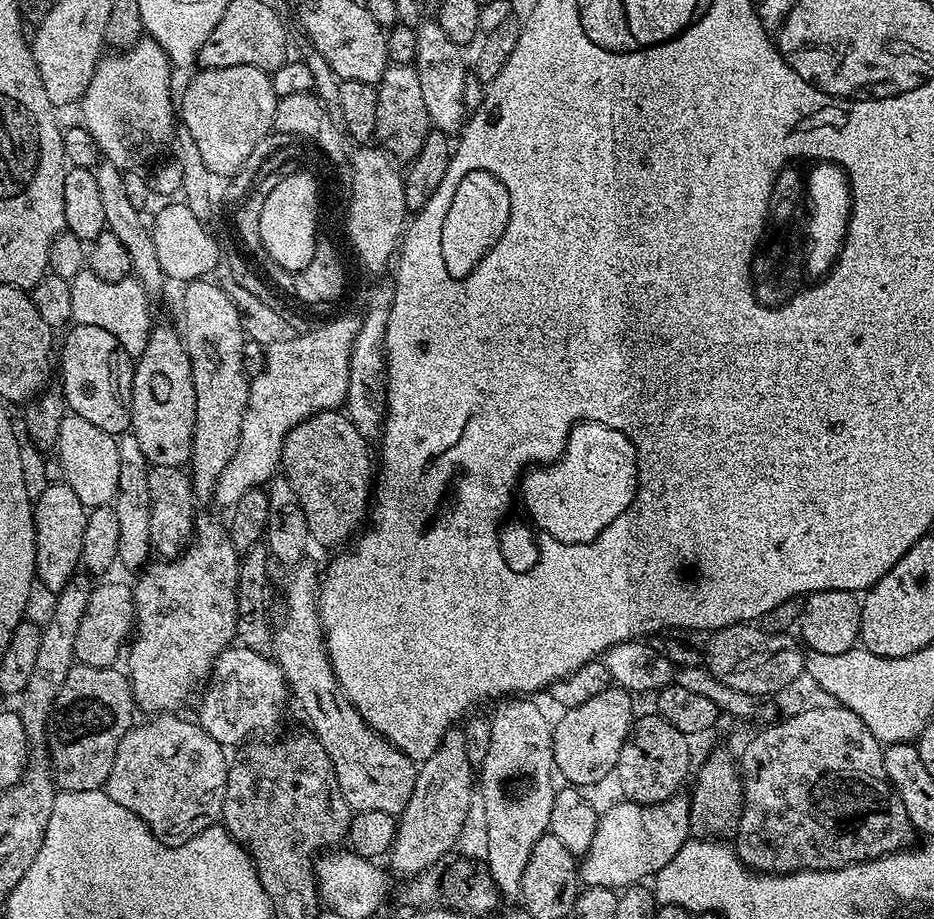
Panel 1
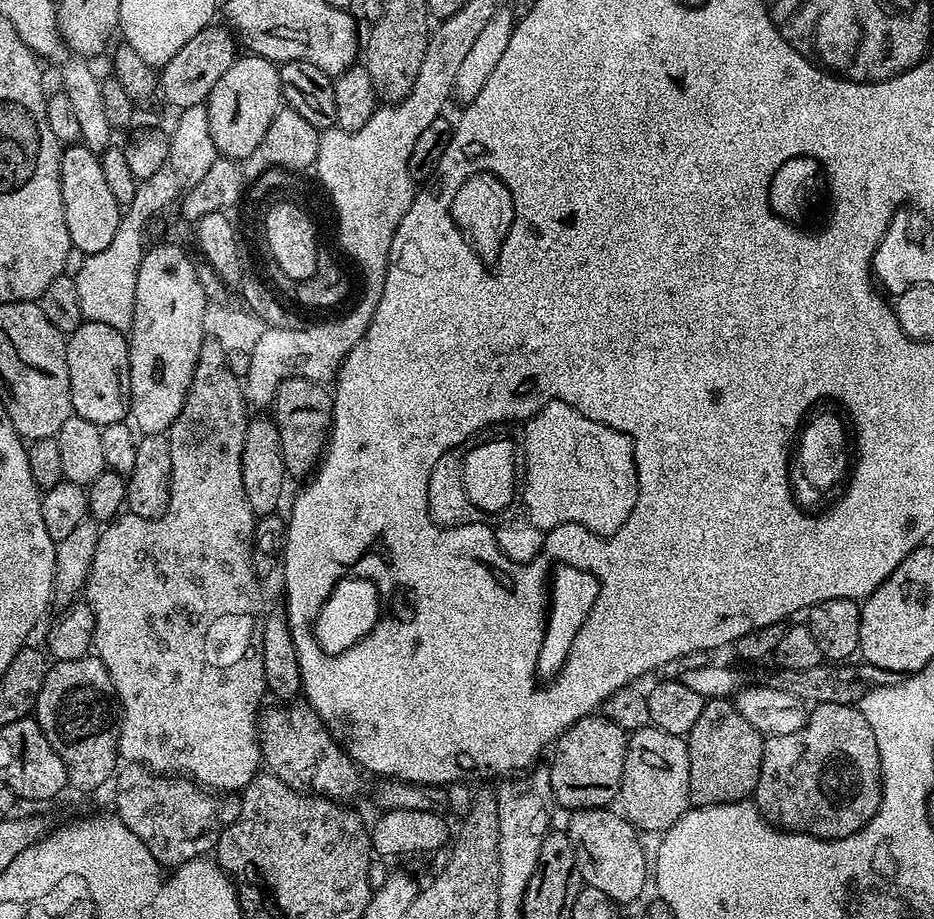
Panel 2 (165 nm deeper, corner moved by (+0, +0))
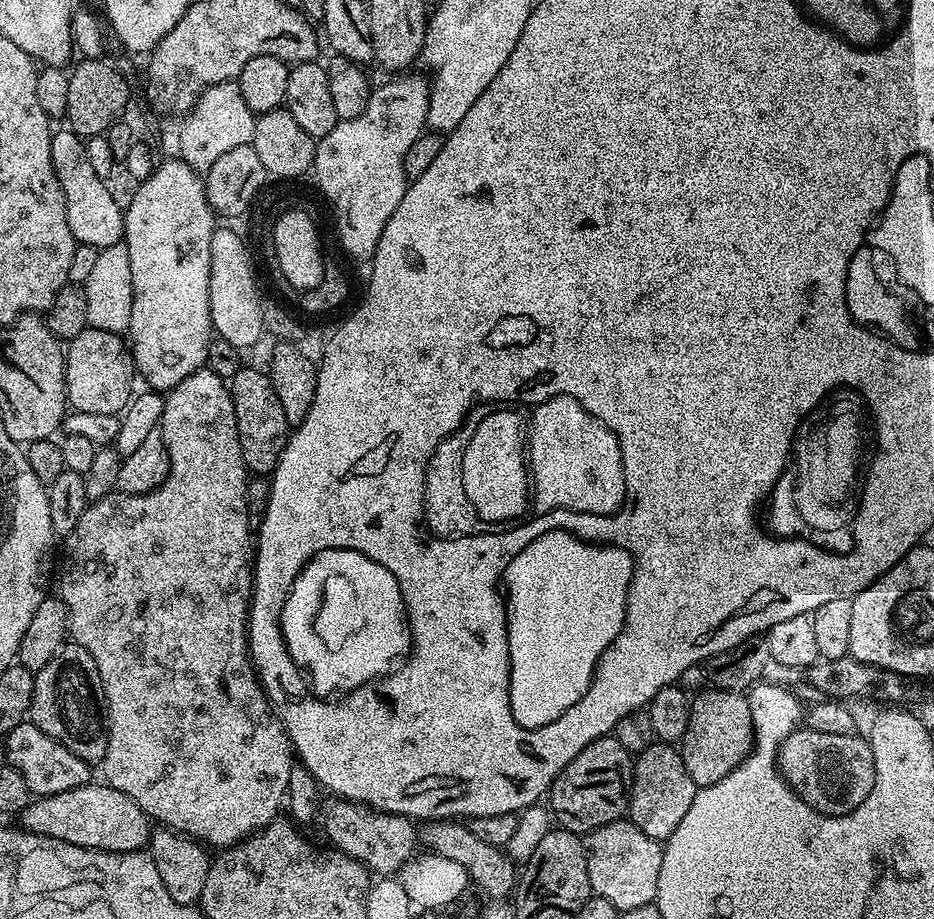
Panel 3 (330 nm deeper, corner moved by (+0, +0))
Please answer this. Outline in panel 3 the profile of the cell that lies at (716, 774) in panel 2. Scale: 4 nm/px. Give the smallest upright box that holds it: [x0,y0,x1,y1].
[678,686,754,789]

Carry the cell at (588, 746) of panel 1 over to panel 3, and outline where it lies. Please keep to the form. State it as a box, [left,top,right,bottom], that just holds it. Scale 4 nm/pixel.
[550,734,633,834]

